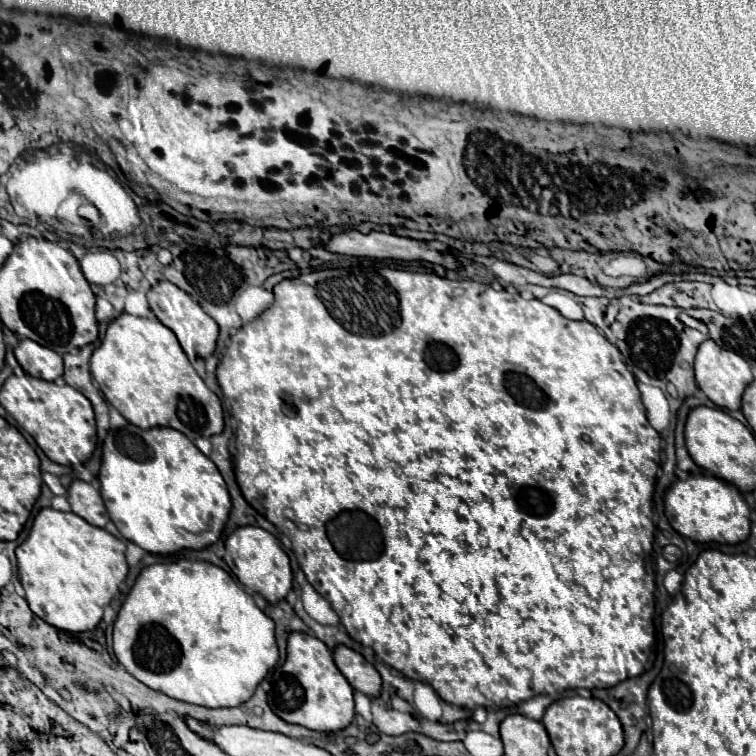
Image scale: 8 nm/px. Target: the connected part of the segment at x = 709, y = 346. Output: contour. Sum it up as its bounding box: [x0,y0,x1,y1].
[694,339,752,411]

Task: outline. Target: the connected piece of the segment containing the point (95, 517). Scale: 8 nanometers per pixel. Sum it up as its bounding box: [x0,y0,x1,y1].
[66,479,108,527]

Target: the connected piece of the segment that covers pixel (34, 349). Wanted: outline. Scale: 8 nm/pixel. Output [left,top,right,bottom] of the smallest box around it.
[14,339,62,381]

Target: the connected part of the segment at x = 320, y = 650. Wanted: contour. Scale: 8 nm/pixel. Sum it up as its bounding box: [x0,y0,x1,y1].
[270,633,354,733]

